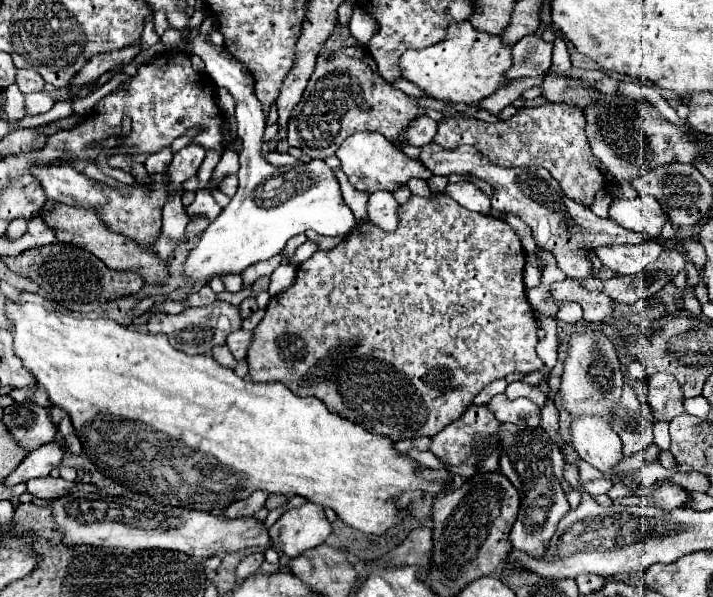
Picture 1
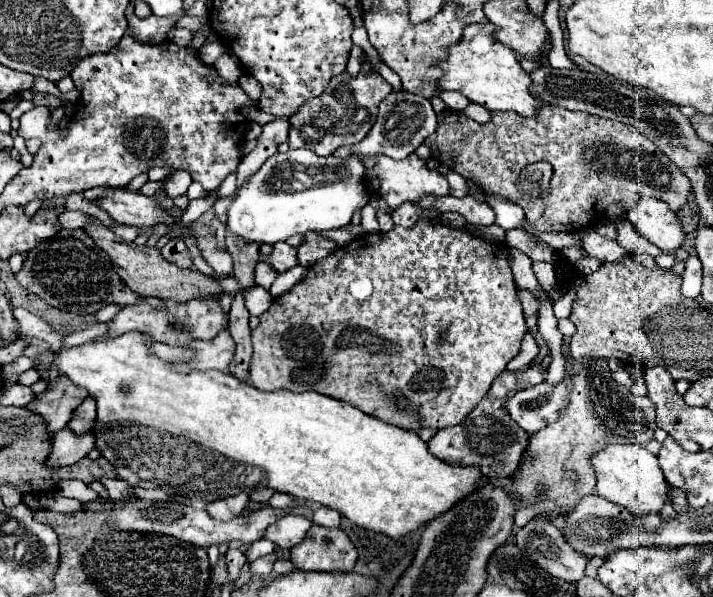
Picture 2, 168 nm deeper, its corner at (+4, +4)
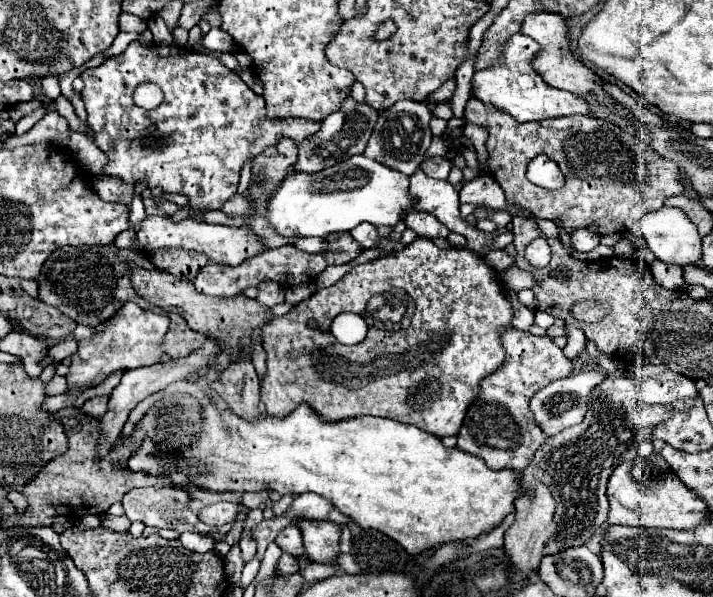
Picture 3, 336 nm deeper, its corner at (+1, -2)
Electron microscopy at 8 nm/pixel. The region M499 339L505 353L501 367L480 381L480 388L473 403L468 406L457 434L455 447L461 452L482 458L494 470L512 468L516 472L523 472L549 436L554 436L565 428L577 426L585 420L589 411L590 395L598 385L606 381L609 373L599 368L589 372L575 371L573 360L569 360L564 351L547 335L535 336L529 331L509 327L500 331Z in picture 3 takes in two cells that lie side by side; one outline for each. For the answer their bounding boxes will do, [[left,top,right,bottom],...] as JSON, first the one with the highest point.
[[455,327,575,472],[530,370,609,436]]

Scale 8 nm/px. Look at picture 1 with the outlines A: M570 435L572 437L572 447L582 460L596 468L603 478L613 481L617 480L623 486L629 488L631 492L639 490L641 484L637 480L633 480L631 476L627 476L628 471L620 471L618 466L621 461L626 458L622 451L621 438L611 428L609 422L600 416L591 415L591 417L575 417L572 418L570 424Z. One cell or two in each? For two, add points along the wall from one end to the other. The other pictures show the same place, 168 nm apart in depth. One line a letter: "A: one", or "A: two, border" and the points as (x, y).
A: one

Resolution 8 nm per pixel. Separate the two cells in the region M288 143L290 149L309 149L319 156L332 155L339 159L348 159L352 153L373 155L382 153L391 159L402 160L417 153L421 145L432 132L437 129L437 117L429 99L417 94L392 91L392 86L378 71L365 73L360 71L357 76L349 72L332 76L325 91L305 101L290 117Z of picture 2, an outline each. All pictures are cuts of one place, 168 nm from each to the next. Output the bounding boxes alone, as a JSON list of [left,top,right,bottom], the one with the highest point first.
[[288,71,392,156],[332,89,437,160]]

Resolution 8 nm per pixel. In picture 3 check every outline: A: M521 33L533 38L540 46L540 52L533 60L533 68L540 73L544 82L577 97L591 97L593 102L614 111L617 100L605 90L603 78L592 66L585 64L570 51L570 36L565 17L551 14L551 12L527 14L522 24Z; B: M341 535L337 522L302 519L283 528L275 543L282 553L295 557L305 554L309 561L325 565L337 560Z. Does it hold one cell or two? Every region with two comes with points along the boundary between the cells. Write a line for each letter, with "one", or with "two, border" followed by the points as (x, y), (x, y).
A: one
B: two, border (297, 523), (302, 538), (305, 553)

